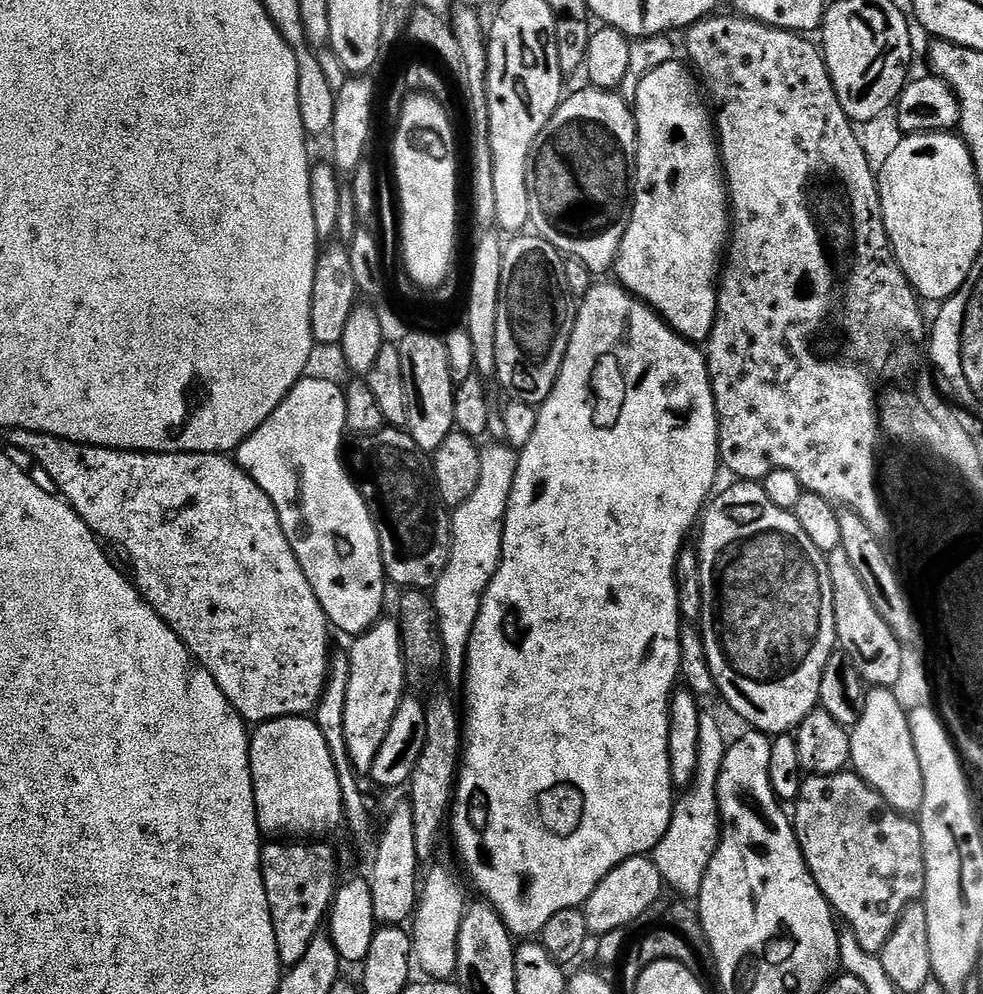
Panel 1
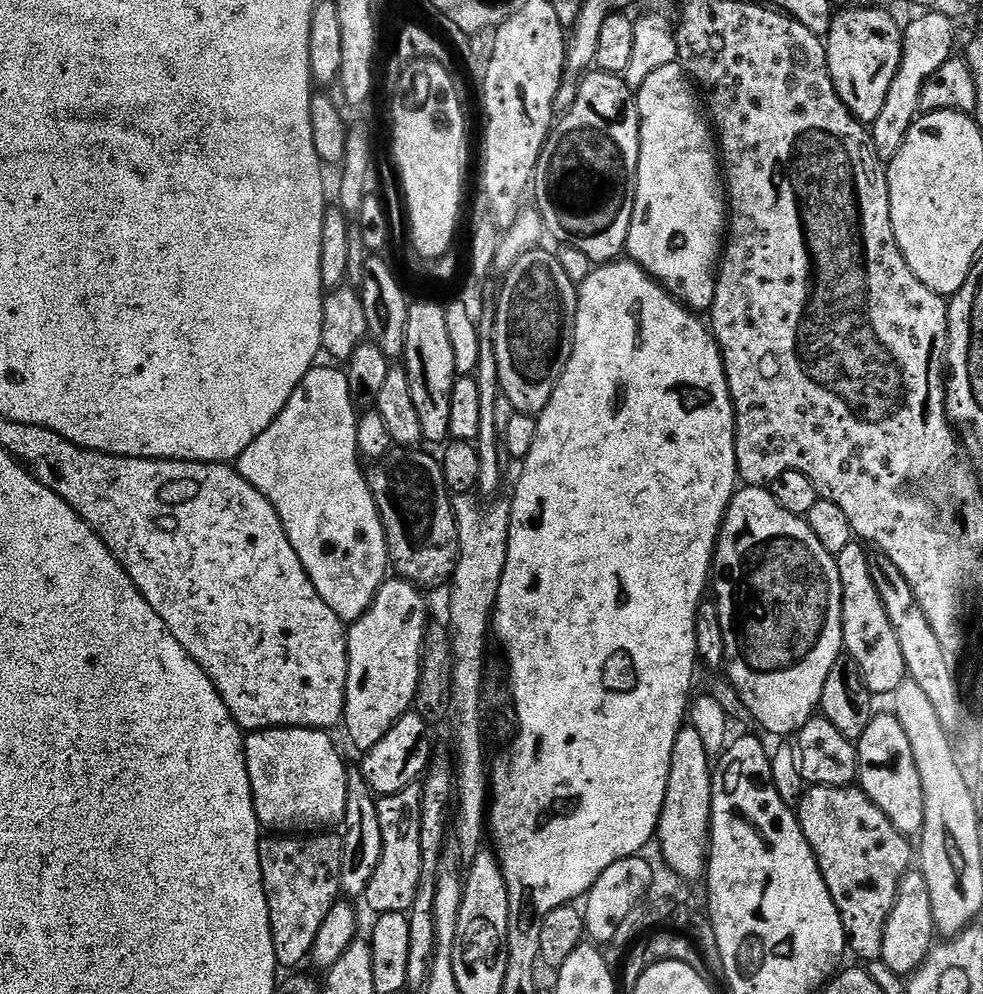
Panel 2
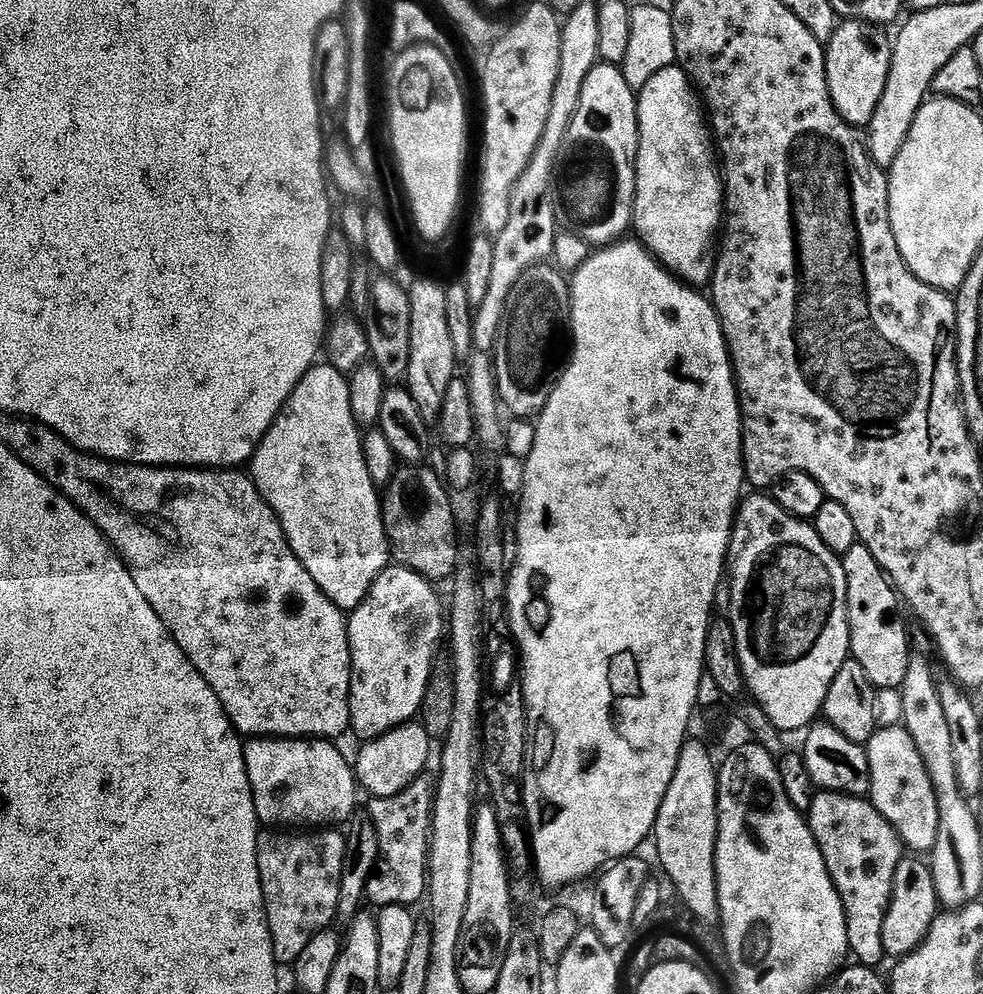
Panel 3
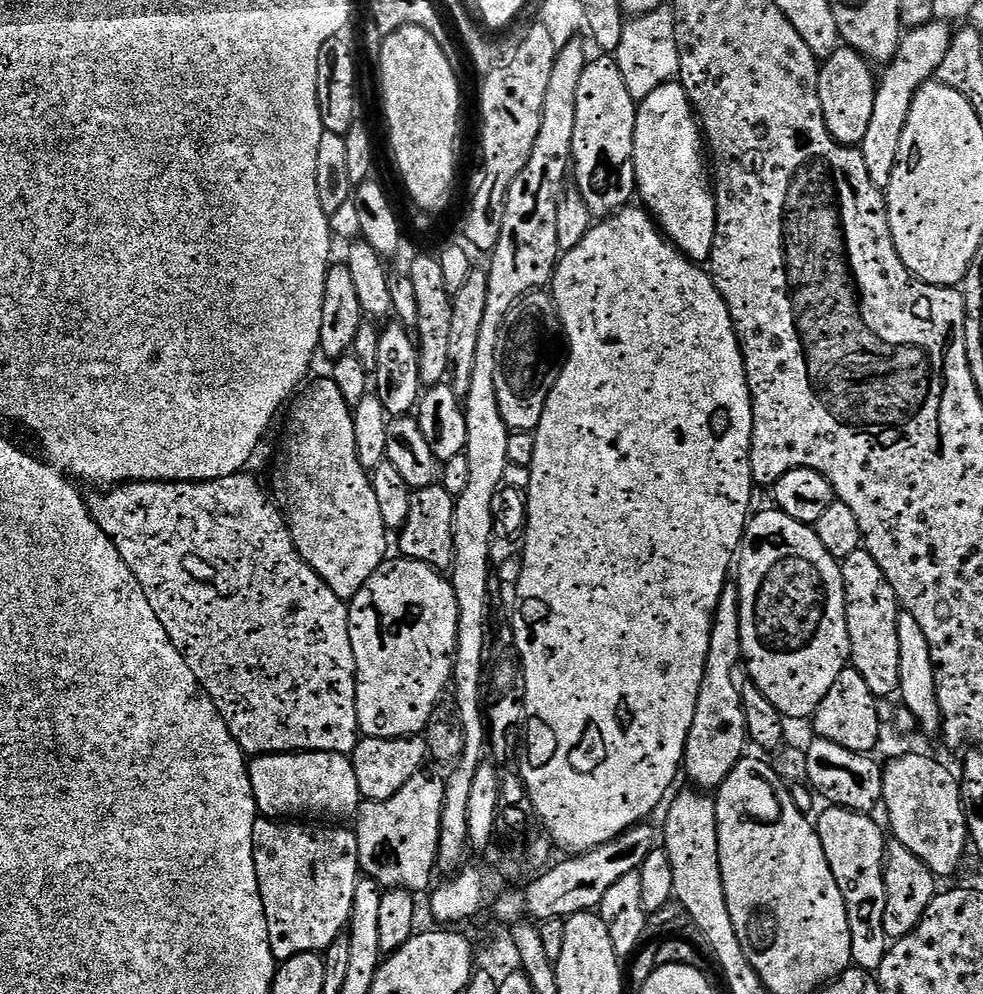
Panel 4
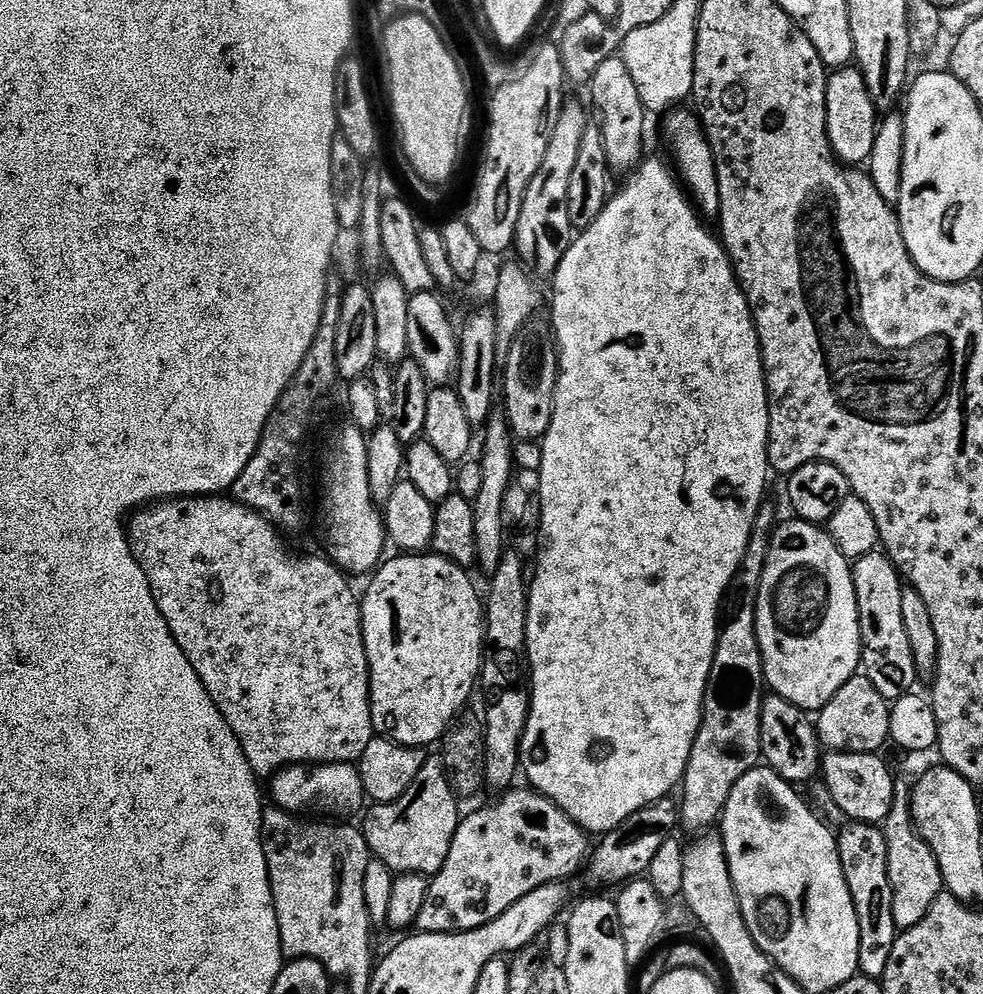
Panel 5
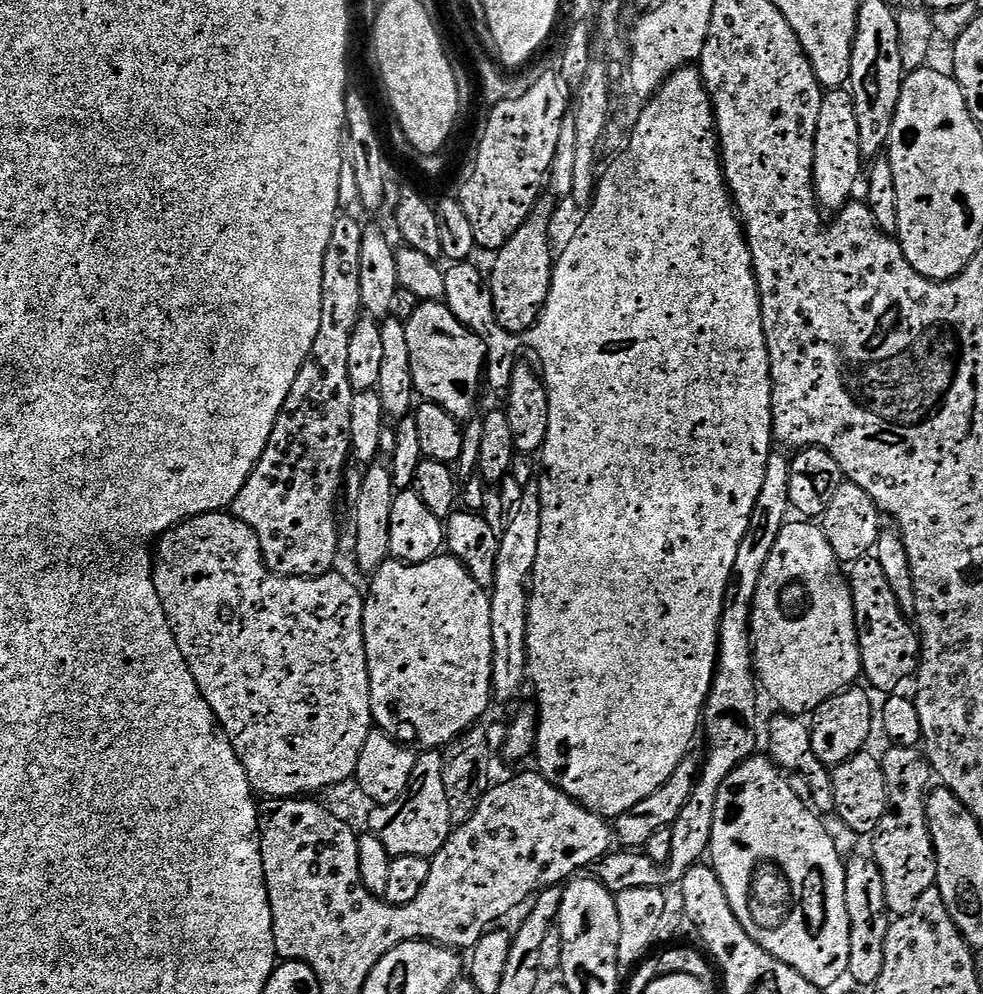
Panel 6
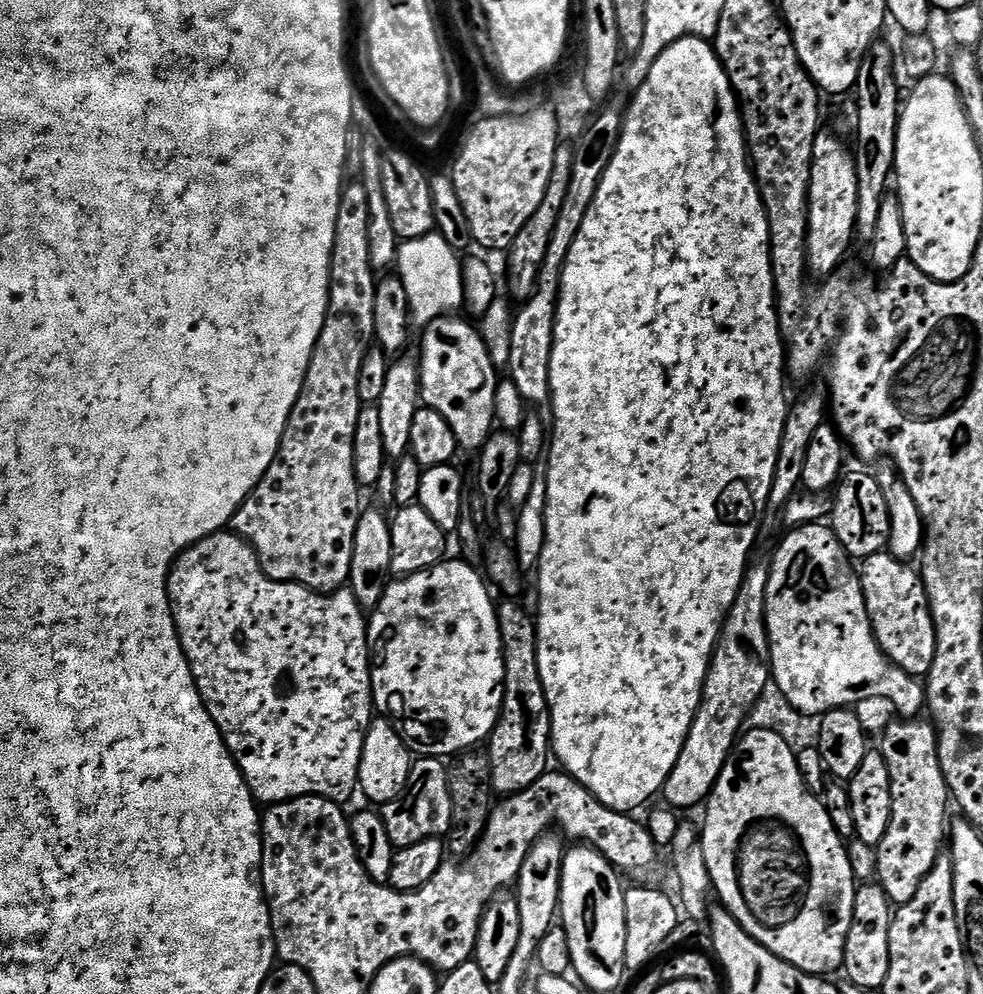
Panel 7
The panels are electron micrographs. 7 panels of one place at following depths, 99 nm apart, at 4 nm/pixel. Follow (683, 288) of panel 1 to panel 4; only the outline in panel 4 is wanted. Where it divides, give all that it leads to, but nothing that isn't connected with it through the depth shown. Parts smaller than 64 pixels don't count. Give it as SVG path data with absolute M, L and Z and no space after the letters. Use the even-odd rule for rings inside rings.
M676 80L664 83L645 100L639 101L635 128L635 172L639 199L644 199L643 207L658 221L665 237L689 260L711 261L712 247L716 242L716 194L706 163L706 140L702 125L683 83Z

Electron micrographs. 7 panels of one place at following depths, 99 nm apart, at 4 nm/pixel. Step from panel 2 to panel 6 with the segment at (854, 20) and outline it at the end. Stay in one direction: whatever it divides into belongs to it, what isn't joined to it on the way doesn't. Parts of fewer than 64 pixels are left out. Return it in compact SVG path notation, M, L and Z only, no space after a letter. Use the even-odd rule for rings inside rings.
M828 90L824 92L822 110L818 114L818 130L814 146L814 166L812 183L816 199L821 209L835 214L853 199L852 191L860 180L860 138L858 136L858 114L852 93L848 90Z

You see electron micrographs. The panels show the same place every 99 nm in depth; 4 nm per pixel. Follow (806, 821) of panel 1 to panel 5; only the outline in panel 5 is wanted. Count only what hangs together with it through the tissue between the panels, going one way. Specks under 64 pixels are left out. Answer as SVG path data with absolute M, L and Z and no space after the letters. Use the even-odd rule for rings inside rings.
M848 822L836 836L836 855L840 858L840 869L852 895L856 921L860 927L859 971L873 978L883 977L888 961L888 952L898 935L892 917L892 887L888 881L888 847L884 833L875 824Z

